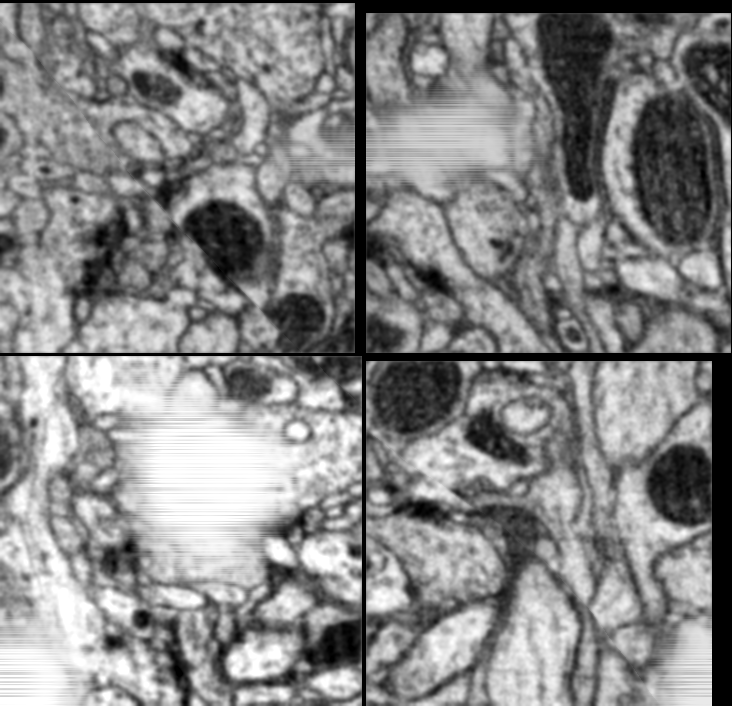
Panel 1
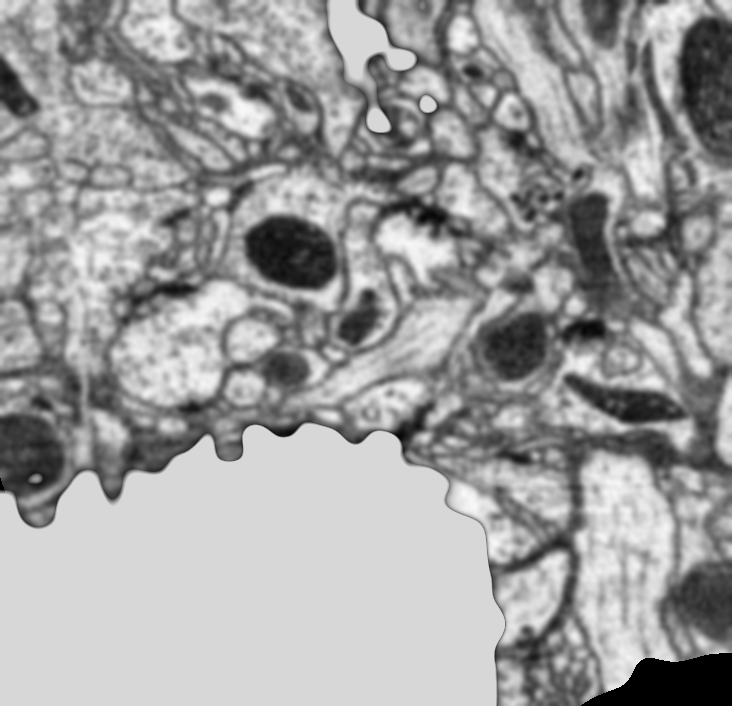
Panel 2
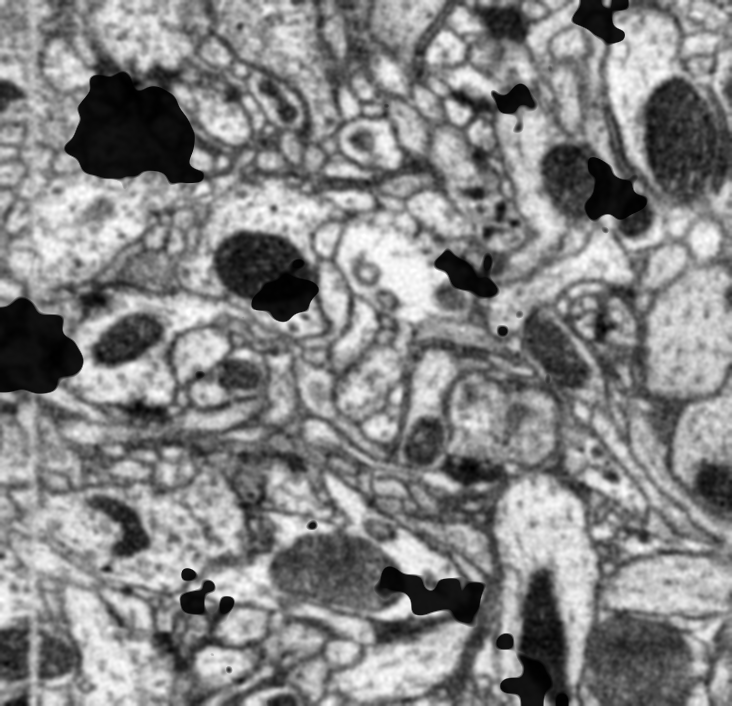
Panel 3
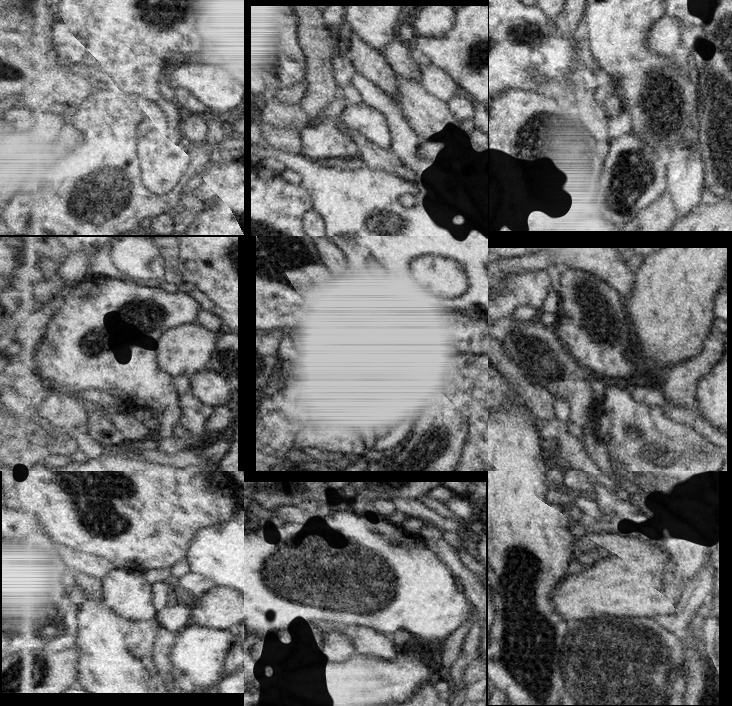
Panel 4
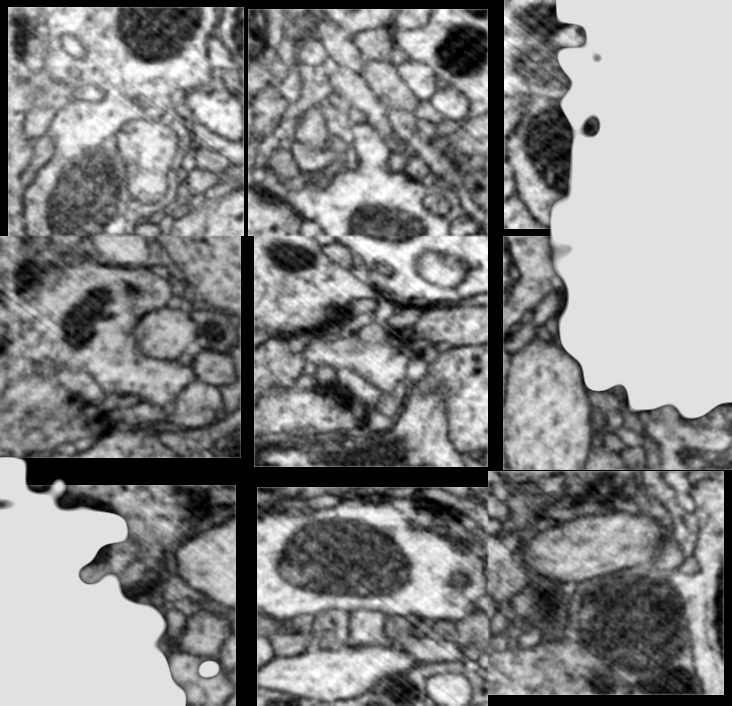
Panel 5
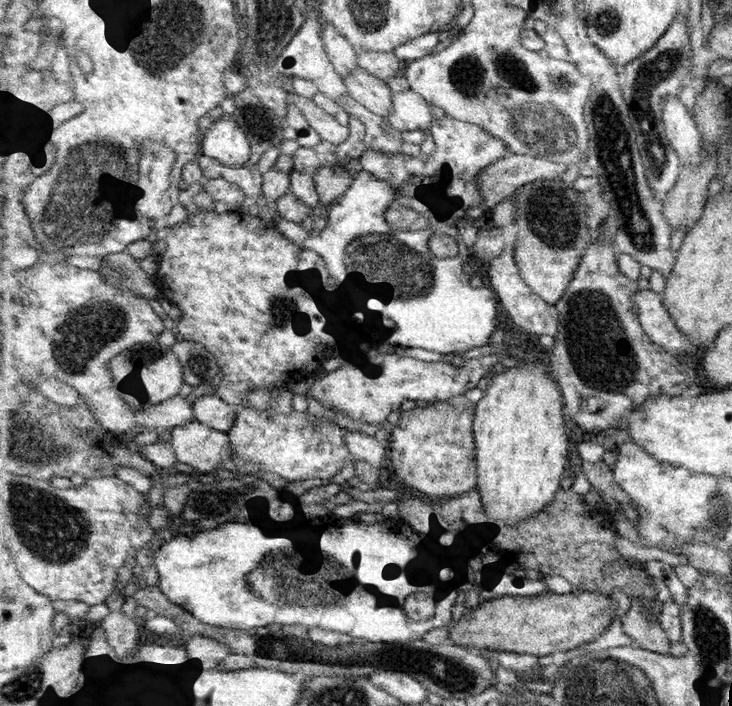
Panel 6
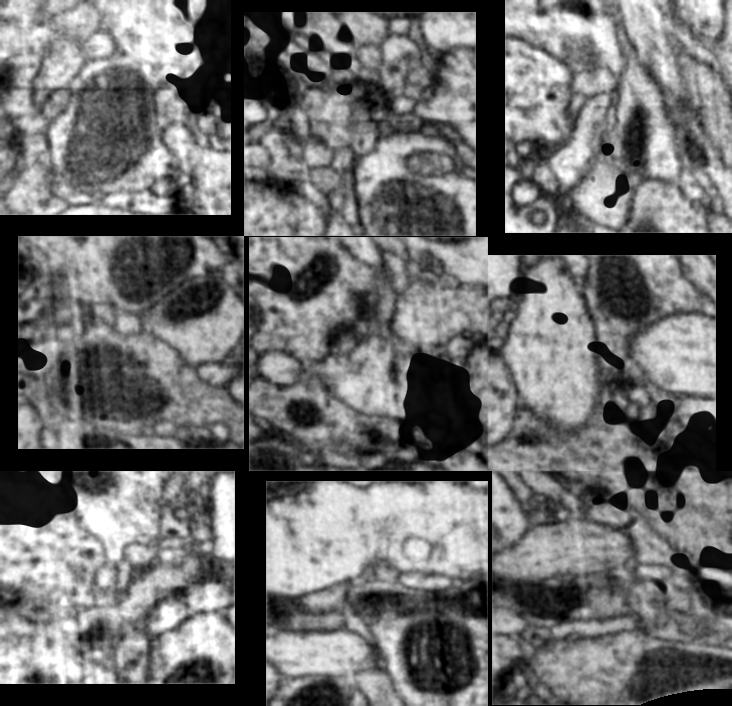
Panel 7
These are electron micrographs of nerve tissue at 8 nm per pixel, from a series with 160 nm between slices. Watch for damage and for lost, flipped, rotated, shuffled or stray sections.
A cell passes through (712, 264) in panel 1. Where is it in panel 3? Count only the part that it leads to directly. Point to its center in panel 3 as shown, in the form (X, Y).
(704, 241)

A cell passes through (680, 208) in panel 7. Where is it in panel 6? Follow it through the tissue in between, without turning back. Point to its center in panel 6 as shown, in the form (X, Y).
(602, 351)

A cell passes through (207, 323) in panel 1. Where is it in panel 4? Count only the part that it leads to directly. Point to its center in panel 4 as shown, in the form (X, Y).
(183, 351)

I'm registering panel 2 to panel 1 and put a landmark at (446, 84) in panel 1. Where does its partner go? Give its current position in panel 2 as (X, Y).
(481, 59)

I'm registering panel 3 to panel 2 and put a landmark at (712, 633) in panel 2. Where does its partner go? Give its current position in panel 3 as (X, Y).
(626, 695)

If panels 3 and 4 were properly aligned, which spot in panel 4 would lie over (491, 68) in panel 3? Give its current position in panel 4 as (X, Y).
(481, 48)

